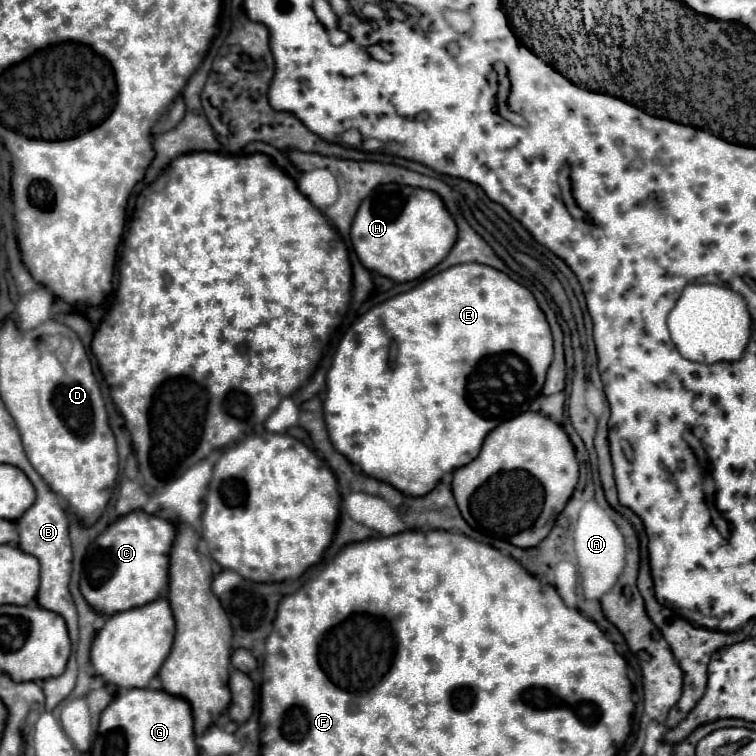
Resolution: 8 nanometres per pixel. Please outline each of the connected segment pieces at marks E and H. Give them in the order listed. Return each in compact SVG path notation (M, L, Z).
M465 263L465 265L449 267L449 269L425 279L415 289L375 305L353 325L353 341L357 343L357 357L355 357L357 361L353 361L353 355L351 355L351 357L347 357L345 365L331 365L331 369L327 373L327 397L323 403L323 413L325 413L329 439L331 439L333 447L341 455L345 455L351 463L359 465L365 475L369 475L377 481L389 483L395 489L399 489L401 493L413 495L413 497L421 497L421 495L429 493L441 481L441 477L445 473L451 473L457 467L473 461L481 449L485 435L491 429L495 429L497 425L501 425L507 419L513 419L513 417L525 413L529 409L529 405L533 403L533 399L537 399L541 395L543 379L545 379L545 373L553 359L553 337L551 337L549 325L545 321L545 315L537 307L531 291L525 289L523 285L515 283L513 279L509 279L505 273L501 273L489 265L481 265L481 263Z
M381 185L361 205L351 225L351 243L365 269L407 283L439 265L457 239L457 227L441 197L407 185Z

